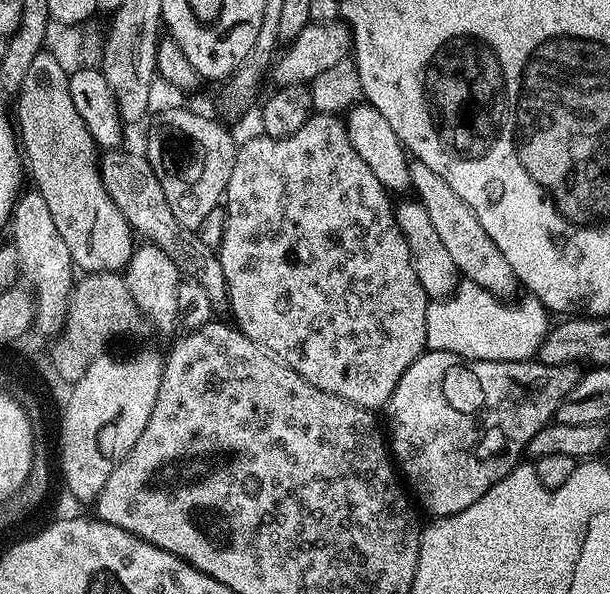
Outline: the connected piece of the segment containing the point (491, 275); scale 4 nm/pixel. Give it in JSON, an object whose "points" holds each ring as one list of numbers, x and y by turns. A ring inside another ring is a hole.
{"points":[[412,159,409,160,408,170,410,171,410,189,411,192,426,207,426,215,430,215,430,223,440,238,442,238,442,247,446,247,446,252,450,254,450,259,458,267,461,276,468,281,480,285,482,288,497,295,507,295,518,289,518,282,510,263,506,263,506,255,498,251,494,239,486,235,482,223,478,223,478,215,458,194,450,188,450,183,442,179,426,163]]}

